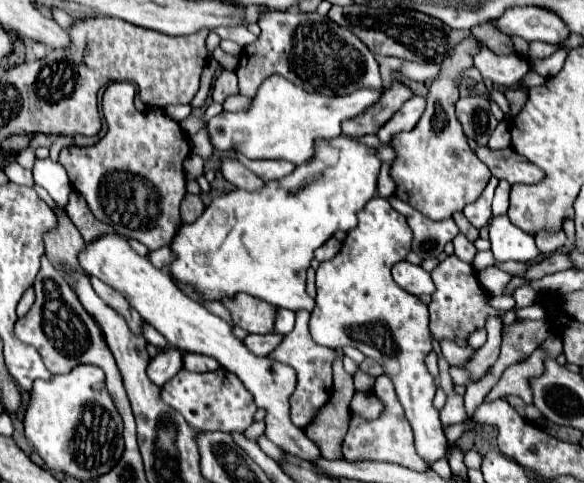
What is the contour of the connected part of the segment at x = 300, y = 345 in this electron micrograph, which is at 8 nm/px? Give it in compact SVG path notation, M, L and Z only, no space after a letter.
M295 311L295 329L283 337L283 341L279 343L279 349L275 349L275 353L271 353L269 359L279 361L279 363L287 363L289 367L295 369L297 373L297 387L293 391L293 395L289 397L289 405L291 405L291 421L305 429L311 423L311 417L315 415L315 411L319 407L323 407L331 393L333 393L333 373L331 373L331 363L335 359L335 351L327 349L323 345L317 345L309 333L309 311Z

